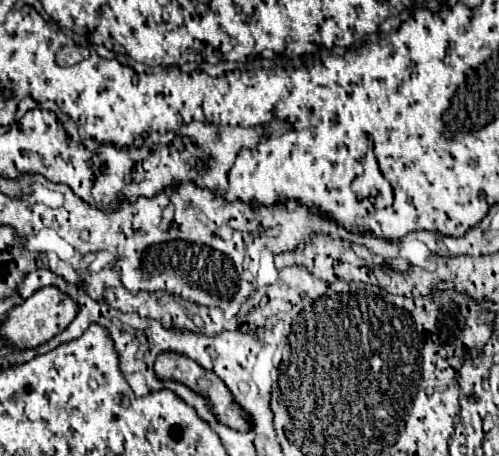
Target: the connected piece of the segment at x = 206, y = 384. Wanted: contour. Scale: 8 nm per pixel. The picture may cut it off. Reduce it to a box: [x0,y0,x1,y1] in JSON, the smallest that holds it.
[155,352,251,432]

